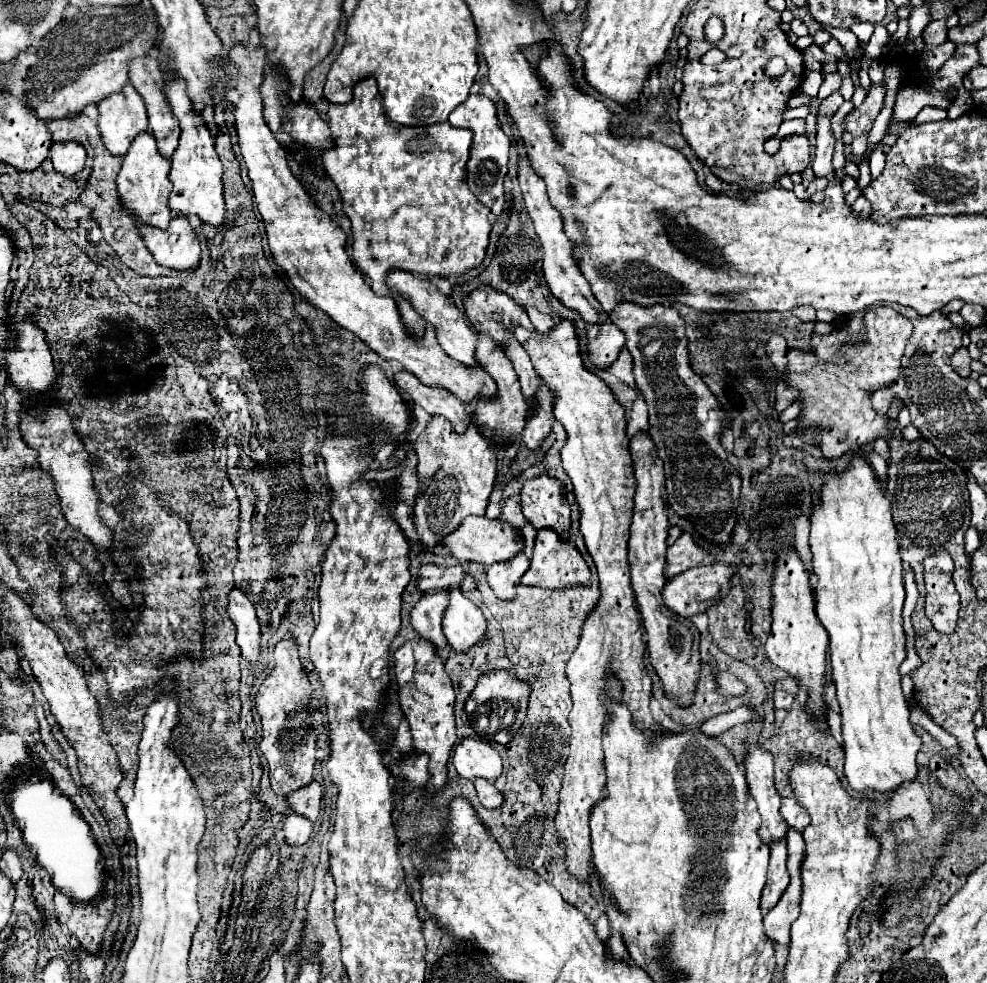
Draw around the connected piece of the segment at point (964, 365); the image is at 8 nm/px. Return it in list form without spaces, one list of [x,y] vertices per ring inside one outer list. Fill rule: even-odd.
[[[961,347],[961,349],[957,349],[957,351],[953,353],[953,357],[951,357],[951,367],[953,367],[953,371],[955,371],[957,375],[967,377],[967,375],[971,373],[971,369],[969,369],[969,361],[971,361],[971,357],[969,357],[967,349]]]

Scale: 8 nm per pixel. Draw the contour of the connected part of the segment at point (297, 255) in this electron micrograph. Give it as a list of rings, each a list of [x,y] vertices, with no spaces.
[[[239,43],[229,51],[227,63],[237,69],[237,83],[235,87],[227,87],[225,99],[233,105],[239,147],[247,163],[249,179],[253,183],[257,209],[267,229],[269,249],[277,265],[281,265],[283,271],[289,275],[295,289],[309,303],[325,311],[335,323],[355,333],[377,355],[387,361],[399,361],[425,385],[441,385],[461,397],[463,403],[475,401],[477,395],[495,395],[497,385],[481,365],[463,365],[461,361],[447,357],[447,353],[439,349],[439,341],[431,325],[425,327],[425,333],[421,337],[411,335],[411,331],[403,325],[403,317],[393,297],[377,297],[365,285],[363,273],[355,271],[345,253],[347,235],[337,223],[329,219],[327,213],[323,213],[315,205],[311,195],[295,179],[287,165],[287,151],[279,145],[279,141],[275,141],[271,129],[263,119],[263,101],[259,95],[259,87],[263,83],[267,51],[263,47],[255,47],[251,51]]]

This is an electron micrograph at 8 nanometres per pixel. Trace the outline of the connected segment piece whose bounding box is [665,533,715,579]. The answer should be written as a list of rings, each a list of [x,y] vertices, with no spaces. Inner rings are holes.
[[[683,533],[669,549],[667,549],[667,569],[665,577],[671,579],[691,567],[697,567],[701,563],[711,563],[715,557],[705,551],[701,545],[695,543],[691,533]]]

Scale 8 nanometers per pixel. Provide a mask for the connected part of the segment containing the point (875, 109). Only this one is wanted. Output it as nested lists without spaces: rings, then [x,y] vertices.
[[[871,83],[865,101],[859,107],[855,107],[849,115],[845,115],[843,129],[853,137],[869,135],[875,117],[883,109],[883,103],[885,103],[885,83]]]

